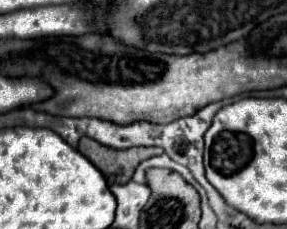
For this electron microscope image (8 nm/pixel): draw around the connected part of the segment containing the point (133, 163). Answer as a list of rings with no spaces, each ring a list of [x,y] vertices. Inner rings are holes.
[[[81,138],[79,140],[79,152],[89,158],[97,170],[109,180],[109,184],[125,184],[131,180],[135,168],[151,158],[163,154],[159,148],[127,148],[127,150],[115,150],[107,148],[91,138]]]

